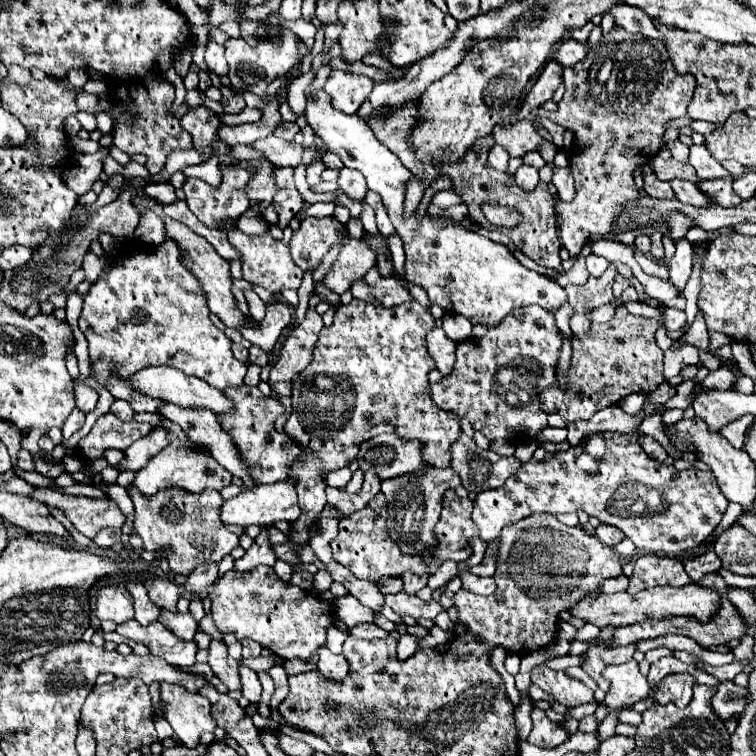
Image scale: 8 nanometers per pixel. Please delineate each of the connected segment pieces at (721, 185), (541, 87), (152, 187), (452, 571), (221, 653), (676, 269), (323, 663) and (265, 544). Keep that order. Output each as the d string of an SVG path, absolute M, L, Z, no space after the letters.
M719 178L719 180L709 180L709 182L701 182L701 190L705 190L709 196L713 196L713 200L721 206L737 206L741 202L741 198L733 192L731 188L733 178Z
M549 60L545 64L545 68L541 70L535 86L531 88L531 92L525 96L521 110L519 110L519 118L527 118L533 110L541 108L557 90L557 86L561 84L561 76L563 76L563 68L557 60Z
M161 182L161 184L147 184L145 193L159 202L159 204L173 202L173 198L175 198L175 188L165 184L165 182Z
M445 562L435 574L429 576L429 584L427 584L427 586L429 586L431 590L437 590L437 588L445 586L455 574L457 574L457 564L453 564L453 562Z
M211 640L209 644L209 666L215 672L215 676L229 688L229 690L237 690L241 688L239 682L239 662L229 658L227 654L227 646L223 640Z
M681 238L677 242L675 256L667 262L671 282L675 284L677 290L683 290L691 276L691 256L693 256L693 244L687 238Z
M325 646L319 648L319 664L317 666L319 666L319 672L329 680L341 680L349 672L349 664L347 664L345 656L337 656L337 654L329 652Z
M263 528L263 532L253 540L253 546L245 552L243 558L235 560L235 570L239 572L249 572L259 564L269 564L273 566L277 562L277 558L271 558L271 546L269 546L269 538L267 532Z

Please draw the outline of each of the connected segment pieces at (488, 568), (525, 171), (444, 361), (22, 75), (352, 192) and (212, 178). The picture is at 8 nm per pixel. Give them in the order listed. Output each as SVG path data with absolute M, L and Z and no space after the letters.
M489 542L489 548L485 552L483 562L477 566L471 566L469 570L477 576L493 576L495 574L495 552L497 552L497 542Z
M521 166L514 174L514 180L519 188L523 188L525 192L531 192L537 184L539 184L539 172L537 168L531 166Z
M435 328L429 332L427 338L427 350L433 358L437 370L447 376L455 368L455 342L447 338L447 334L441 328Z
M9 66L9 78L11 80L17 80L19 84L23 84L23 82L29 82L31 80L31 74L29 74L29 70L27 68L21 68L21 66Z
M341 168L339 170L339 178L337 178L337 184L339 188L343 188L343 192L347 196L351 196L353 200L361 202L365 198L365 192L367 192L367 184L365 184L365 178L359 170L353 170L353 168Z
M213 156L208 161L195 166L188 166L183 169L186 177L198 177L212 186L218 186L221 182L221 173L218 169L219 160Z

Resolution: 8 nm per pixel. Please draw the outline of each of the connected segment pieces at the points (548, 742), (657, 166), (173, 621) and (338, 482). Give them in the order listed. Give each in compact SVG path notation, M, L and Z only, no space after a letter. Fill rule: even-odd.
M543 710L535 712L533 718L533 730L527 738L527 742L539 746L539 748L555 748L559 744L563 744L569 738L569 734L563 730L561 724L551 722Z
M661 156L653 158L653 172L659 180L673 180L673 178L683 178L683 180L691 180L691 182L697 182L695 176L693 176L693 166L689 164L681 164L681 162L675 162L673 158L669 160L663 160Z
M161 612L159 622L171 630L177 638L181 640L193 640L195 632L197 632L197 622L195 618L187 612L187 614L169 614L169 612Z
M341 468L341 470L337 470L337 472L329 472L329 474L325 476L325 480L327 480L327 484L333 486L333 488L345 488L347 482L351 480L351 470L349 470L349 468Z

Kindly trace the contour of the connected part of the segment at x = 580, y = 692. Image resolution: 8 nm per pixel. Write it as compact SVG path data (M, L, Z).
M543 665L535 666L531 672L532 683L535 679L541 690L549 692L563 706L577 706L577 704L595 702L593 690L583 686L579 680L565 676L565 672L553 672Z

